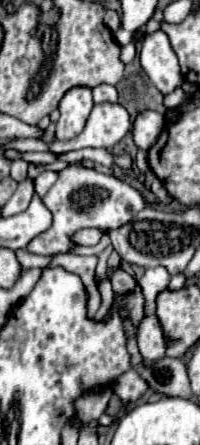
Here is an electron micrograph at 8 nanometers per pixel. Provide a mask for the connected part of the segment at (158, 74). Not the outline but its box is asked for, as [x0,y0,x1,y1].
[140,30,184,96]

